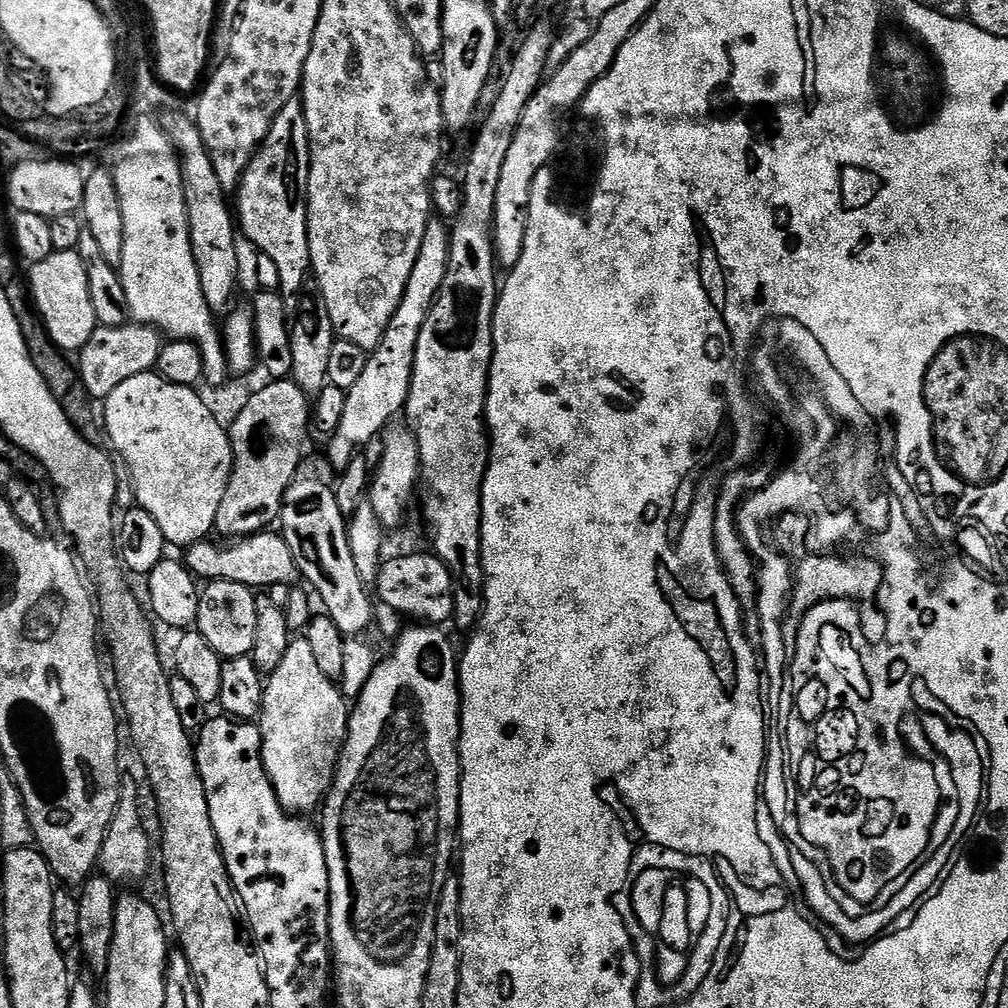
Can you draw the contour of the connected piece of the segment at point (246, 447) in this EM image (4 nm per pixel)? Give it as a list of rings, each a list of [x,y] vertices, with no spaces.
[[[289,378],[287,380],[274,380],[269,379],[268,384],[264,384],[260,389],[253,391],[249,395],[246,406],[243,407],[242,412],[238,415],[238,418],[234,420],[230,429],[230,439],[232,441],[232,473],[230,474],[230,482],[226,486],[226,495],[222,497],[222,506],[218,506],[218,518],[216,519],[216,527],[214,529],[215,535],[220,538],[222,536],[230,536],[226,538],[239,538],[241,536],[253,536],[255,532],[262,532],[273,527],[281,519],[281,512],[283,510],[284,499],[286,498],[287,488],[290,486],[292,480],[295,478],[295,474],[299,469],[301,460],[306,456],[306,450],[304,450],[304,439],[308,436],[308,424],[310,428],[310,421],[314,416],[314,408],[310,403],[310,397],[308,393],[300,389],[296,385],[295,380]]]

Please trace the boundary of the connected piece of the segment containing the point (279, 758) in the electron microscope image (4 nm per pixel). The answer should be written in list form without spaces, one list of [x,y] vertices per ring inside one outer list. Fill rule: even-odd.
[[[306,638],[291,641],[286,650],[286,658],[270,673],[264,685],[264,700],[260,704],[258,723],[262,734],[260,757],[264,760],[264,769],[276,792],[278,802],[289,814],[312,814],[321,807],[327,797],[332,781],[336,779],[336,768],[340,764],[340,753],[348,737],[349,701],[340,693],[337,681],[326,678],[318,662],[314,659],[314,650]]]

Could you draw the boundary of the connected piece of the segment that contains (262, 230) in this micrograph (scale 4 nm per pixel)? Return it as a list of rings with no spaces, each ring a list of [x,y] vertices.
[[[299,99],[286,102],[273,118],[267,138],[252,157],[234,193],[234,216],[243,239],[245,236],[257,253],[271,258],[278,266],[278,291],[285,304],[295,305],[312,271],[308,245],[308,131]]]

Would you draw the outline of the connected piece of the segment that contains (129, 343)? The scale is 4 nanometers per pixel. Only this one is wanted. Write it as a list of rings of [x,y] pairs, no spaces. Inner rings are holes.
[[[129,322],[122,326],[97,327],[90,334],[90,342],[82,346],[78,353],[78,380],[85,392],[93,398],[110,395],[122,382],[130,378],[138,378],[138,374],[146,374],[155,369],[162,336],[157,329],[147,324]]]

